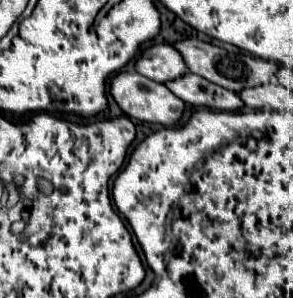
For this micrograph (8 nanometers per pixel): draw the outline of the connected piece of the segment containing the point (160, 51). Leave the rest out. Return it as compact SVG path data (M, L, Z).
M153 44L143 50L135 60L135 70L155 82L167 82L187 74L181 54L169 44Z

